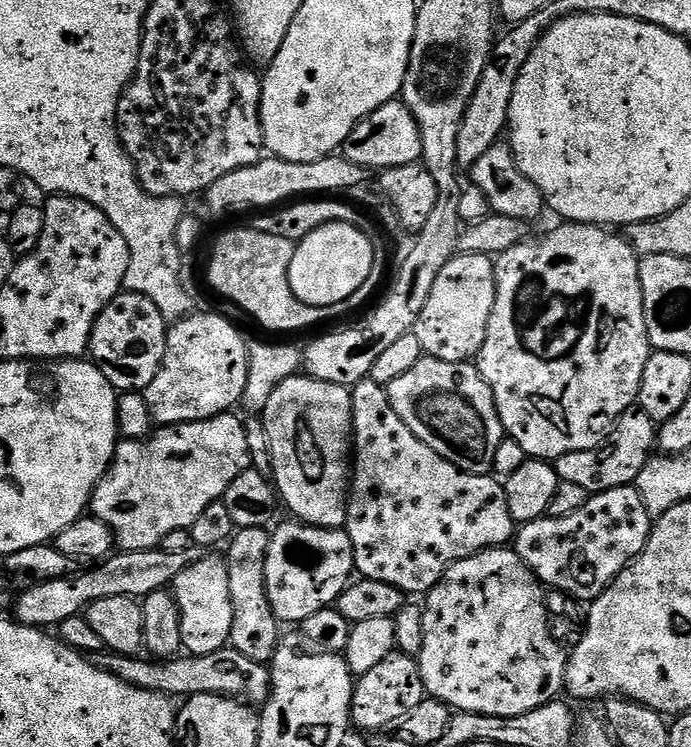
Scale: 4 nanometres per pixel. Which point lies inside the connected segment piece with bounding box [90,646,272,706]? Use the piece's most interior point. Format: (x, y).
(225, 673)

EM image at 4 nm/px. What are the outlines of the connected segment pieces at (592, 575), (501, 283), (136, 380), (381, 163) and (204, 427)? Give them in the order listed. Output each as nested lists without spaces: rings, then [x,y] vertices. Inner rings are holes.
[[[635,487],[615,488],[589,495],[586,506],[566,518],[546,515],[519,525],[514,536],[514,551],[541,585],[564,592],[577,602],[591,602],[597,600],[644,549],[653,523]]]
[[[564,222],[553,232],[545,234],[541,240],[527,238],[510,250],[495,257],[496,297],[494,310],[490,314],[490,322],[486,326],[486,342],[482,342],[482,350],[478,357],[478,367],[482,378],[490,386],[494,394],[494,402],[498,410],[498,418],[502,422],[507,436],[514,438],[518,446],[522,446],[525,457],[533,460],[554,462],[562,454],[574,454],[594,450],[608,439],[617,420],[627,408],[637,403],[642,382],[642,370],[646,370],[648,357],[654,349],[646,334],[646,318],[644,317],[644,299],[642,298],[642,282],[640,281],[641,257],[623,235],[614,233],[604,226],[595,224],[574,224]]]
[[[121,291],[104,307],[92,327],[88,352],[113,388],[120,392],[139,392],[154,382],[154,374],[158,374],[166,354],[170,324],[164,320],[167,320],[164,311],[137,292]]]
[[[394,99],[389,104],[378,106],[378,110],[374,110],[365,120],[357,122],[346,138],[342,154],[350,162],[369,170],[415,164],[422,154],[422,134],[414,114],[410,114],[410,110],[399,99]]]
[[[225,414],[223,416],[215,416],[209,420],[190,422],[189,424],[160,426],[153,431],[151,436],[142,440],[121,439],[119,443],[117,443],[112,464],[108,467],[108,472],[105,476],[98,482],[96,489],[92,492],[90,501],[91,515],[98,517],[102,522],[106,522],[106,526],[110,526],[115,547],[121,552],[159,548],[167,541],[164,539],[166,539],[171,532],[176,532],[179,528],[184,528],[184,530],[191,529],[192,523],[198,519],[198,514],[202,514],[202,510],[206,510],[206,506],[217,503],[230,486],[230,482],[234,482],[234,478],[238,478],[238,474],[242,474],[246,469],[253,467],[250,449],[246,442],[244,423],[245,421],[241,419],[241,417],[236,417],[236,414]]]

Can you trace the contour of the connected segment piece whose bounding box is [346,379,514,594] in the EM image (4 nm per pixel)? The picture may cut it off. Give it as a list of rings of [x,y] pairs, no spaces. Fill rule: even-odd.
[[[359,380],[357,384],[351,385],[352,394],[352,434],[354,437],[354,467],[350,472],[350,491],[348,494],[348,522],[346,531],[350,542],[354,546],[354,562],[356,563],[356,572],[365,580],[373,580],[374,582],[390,582],[390,586],[401,588],[406,594],[412,592],[420,592],[427,594],[434,585],[444,576],[444,571],[451,564],[457,564],[459,560],[465,560],[471,556],[478,555],[488,548],[498,548],[507,545],[514,536],[514,521],[508,503],[506,502],[506,494],[504,493],[504,485],[499,479],[493,478],[491,475],[479,476],[478,474],[470,474],[462,471],[458,466],[454,466],[446,458],[442,458],[442,454],[438,454],[434,450],[430,450],[430,446],[426,446],[426,442],[421,440],[412,433],[410,426],[406,426],[406,422],[402,422],[402,418],[398,418],[398,414],[394,410],[394,406],[388,401],[387,387],[373,380]]]

